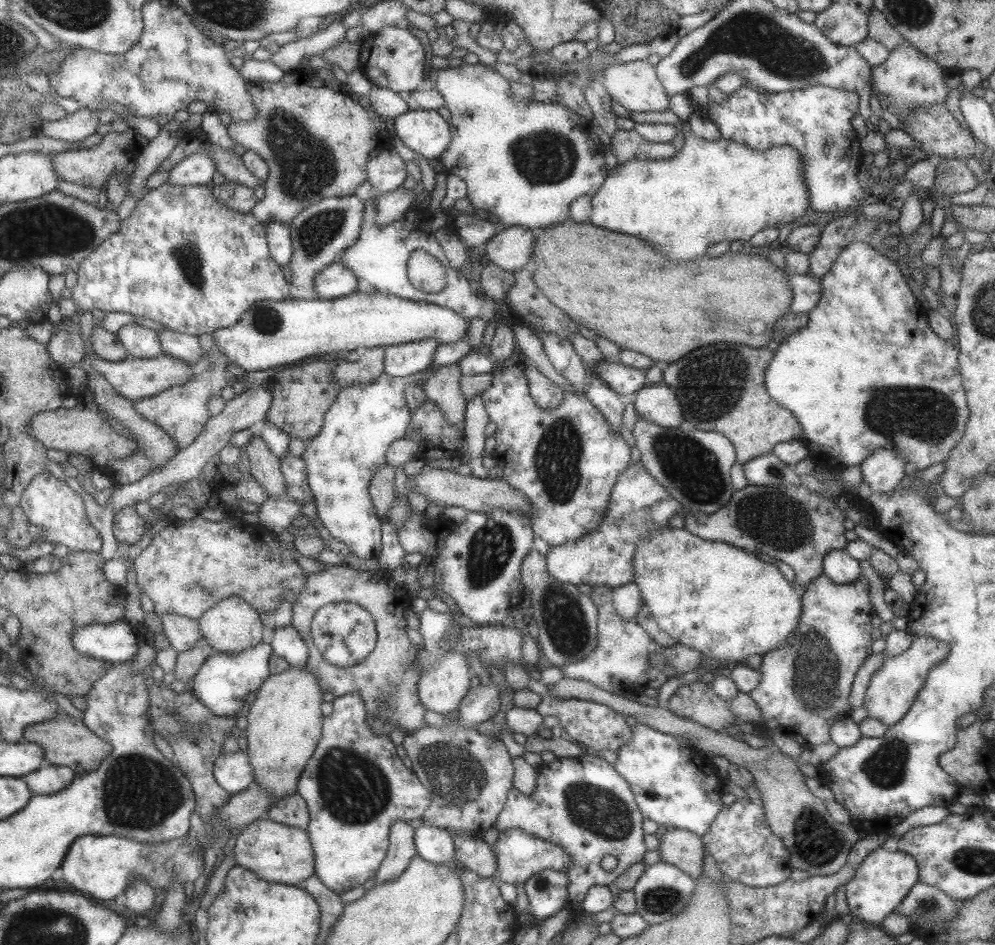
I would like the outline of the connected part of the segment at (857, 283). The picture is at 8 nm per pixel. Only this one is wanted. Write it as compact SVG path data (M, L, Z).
M863 242L848 244L837 255L829 270L822 277L818 277L818 282L820 282L818 285L821 296L817 300L817 304L806 313L808 319L805 326L802 326L801 330L793 332L791 336L787 336L787 340L783 344L779 344L779 348L773 352L773 358L769 360L767 370L765 370L765 390L767 390L773 403L789 410L801 426L801 440L809 451L808 458L814 462L817 468L842 470L848 466L859 465L863 459L869 457L871 452L885 448L885 450L893 449L897 456L901 456L906 462L912 463L915 471L922 471L931 464L943 462L947 454L961 440L961 436L965 432L965 424L971 416L967 404L965 404L964 388L961 386L957 362L958 350L953 347L951 341L941 340L941 337L929 328L926 319L927 309L923 309L917 299L913 297L907 281L897 265L889 258L878 254L869 244Z

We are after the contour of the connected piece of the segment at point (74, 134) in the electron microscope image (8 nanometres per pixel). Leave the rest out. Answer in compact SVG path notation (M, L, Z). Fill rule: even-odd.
M80 106L78 110L67 113L63 118L54 121L43 120L39 125L39 133L65 142L80 142L95 132L99 124L98 113Z

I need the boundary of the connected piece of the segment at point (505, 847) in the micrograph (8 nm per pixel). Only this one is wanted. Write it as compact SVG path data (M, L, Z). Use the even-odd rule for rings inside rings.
M518 828L498 831L492 851L494 854L493 879L497 883L507 882L507 884L519 885L525 883L532 874L545 869L564 872L570 863L570 856L565 854L559 845L551 844Z

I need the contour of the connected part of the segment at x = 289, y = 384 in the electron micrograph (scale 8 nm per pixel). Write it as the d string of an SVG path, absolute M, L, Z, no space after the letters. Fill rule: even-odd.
M336 359L329 361L309 360L308 363L303 363L301 366L296 366L295 368L287 367L275 372L270 388L270 392L273 393L272 404L266 414L265 420L285 432L289 437L300 439L305 443L307 440L315 437L319 433L327 409L333 404L337 391L339 390L338 384L334 383L334 380L330 377L332 368L336 363Z

